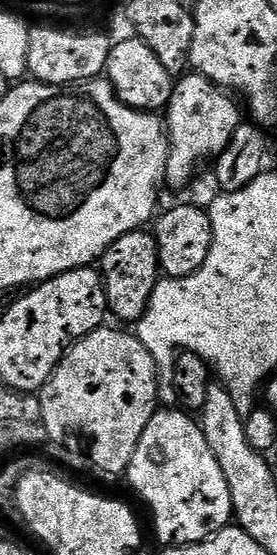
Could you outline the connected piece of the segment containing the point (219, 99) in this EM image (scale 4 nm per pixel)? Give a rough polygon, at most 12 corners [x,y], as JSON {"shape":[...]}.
{"shape":[[202,73],[175,80],[164,110],[167,186],[184,188],[244,124]]}

